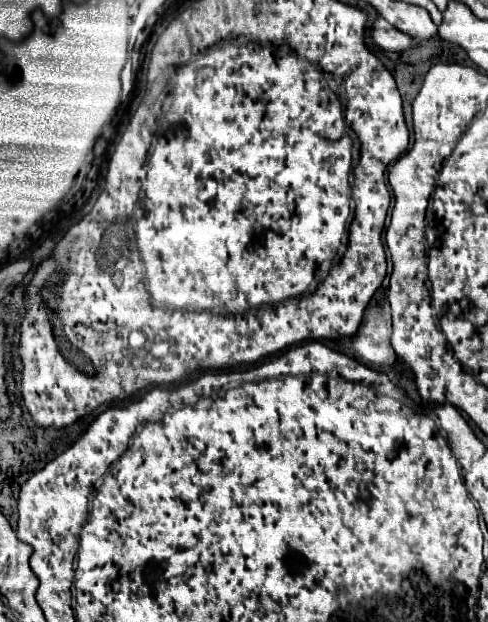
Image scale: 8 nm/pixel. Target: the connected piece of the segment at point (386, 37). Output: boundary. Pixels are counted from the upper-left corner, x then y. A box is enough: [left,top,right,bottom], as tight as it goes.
[373,18,413,52]

